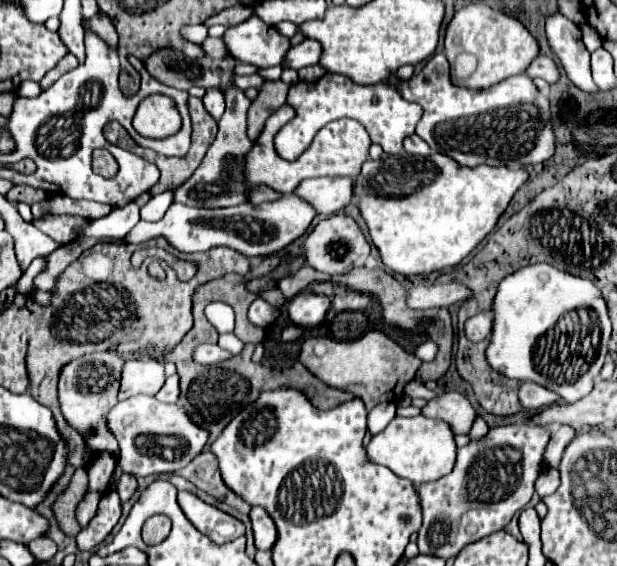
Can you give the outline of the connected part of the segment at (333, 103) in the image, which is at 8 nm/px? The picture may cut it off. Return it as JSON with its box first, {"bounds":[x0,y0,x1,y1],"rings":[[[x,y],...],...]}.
{"bounds":[274,74,422,160],"rings":[[[326,74],[316,82],[296,82],[290,86],[290,96],[296,118],[290,120],[274,138],[278,154],[286,160],[296,160],[310,146],[312,138],[322,126],[340,118],[360,122],[374,144],[380,144],[386,154],[398,154],[402,152],[402,140],[414,134],[414,128],[422,116],[422,108],[418,104],[406,102],[398,90],[386,82],[380,82],[378,86],[362,86],[354,84],[342,74]]]}

